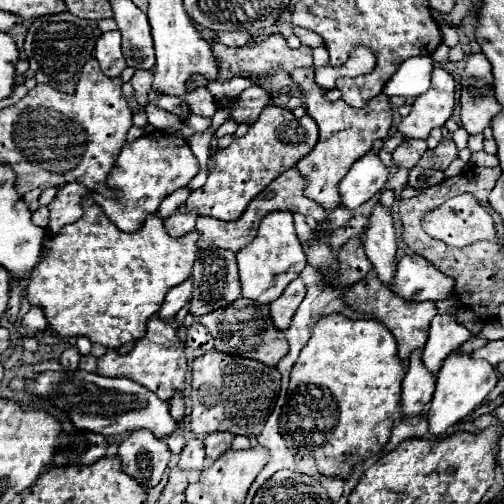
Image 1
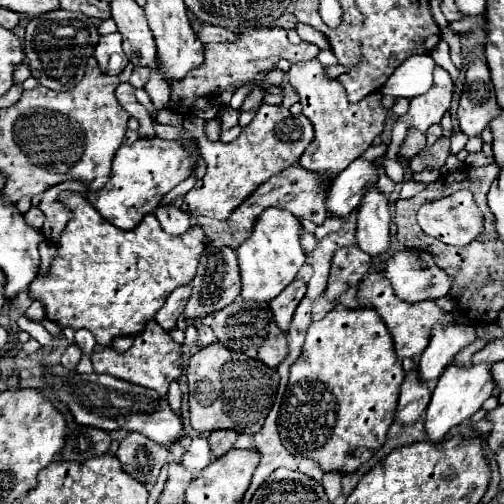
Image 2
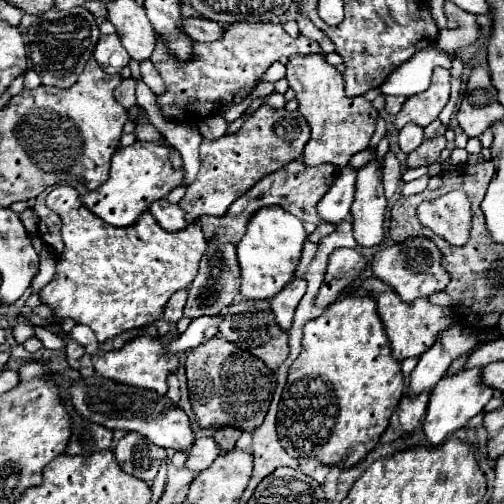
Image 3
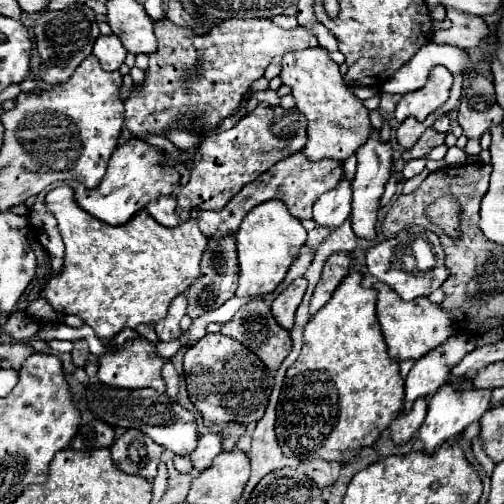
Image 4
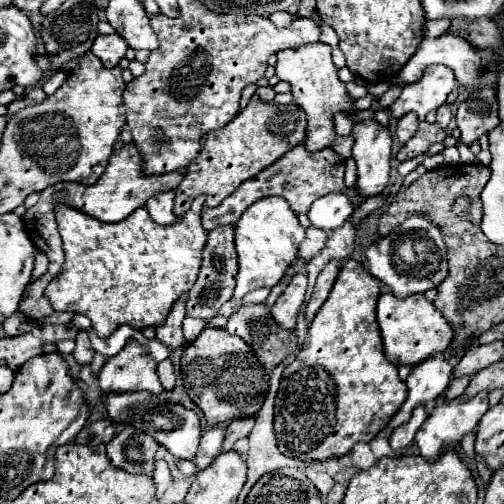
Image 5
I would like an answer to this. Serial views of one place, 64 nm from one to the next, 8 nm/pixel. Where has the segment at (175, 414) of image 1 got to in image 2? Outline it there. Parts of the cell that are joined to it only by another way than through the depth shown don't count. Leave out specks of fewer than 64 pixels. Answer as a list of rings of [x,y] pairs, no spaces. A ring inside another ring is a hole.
[[[172,382],[170,384],[170,392],[168,392],[168,404],[172,408],[174,414],[180,412],[180,404],[182,404],[182,392],[180,392],[180,386],[178,382]]]

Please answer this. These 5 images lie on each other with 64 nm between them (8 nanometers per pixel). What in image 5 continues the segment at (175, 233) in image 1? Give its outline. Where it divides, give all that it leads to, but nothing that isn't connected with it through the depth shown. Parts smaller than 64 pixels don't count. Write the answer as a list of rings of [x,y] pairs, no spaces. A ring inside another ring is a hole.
[[[160,192],[160,196],[152,196],[152,200],[148,200],[146,204],[146,210],[158,224],[174,224],[178,220],[172,208],[174,208],[174,192]]]

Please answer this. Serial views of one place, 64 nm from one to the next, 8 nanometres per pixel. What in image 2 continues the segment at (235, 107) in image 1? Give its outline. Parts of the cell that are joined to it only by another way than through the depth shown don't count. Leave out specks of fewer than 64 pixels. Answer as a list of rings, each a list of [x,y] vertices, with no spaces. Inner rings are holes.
[[[254,88],[254,90],[244,98],[244,102],[242,102],[242,106],[240,106],[240,112],[244,112],[244,110],[254,110],[254,112],[256,112],[256,110],[262,106],[264,96],[266,96],[266,92],[264,92],[262,88]]]

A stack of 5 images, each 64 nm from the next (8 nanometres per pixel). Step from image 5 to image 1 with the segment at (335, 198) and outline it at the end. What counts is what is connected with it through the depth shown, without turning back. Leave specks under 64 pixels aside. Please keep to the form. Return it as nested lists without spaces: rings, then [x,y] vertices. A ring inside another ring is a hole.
[[[370,150],[364,158],[356,160],[350,172],[340,182],[342,206],[348,210],[356,210],[364,202],[368,202],[374,194],[378,194],[388,182],[390,172],[378,158],[376,150]]]

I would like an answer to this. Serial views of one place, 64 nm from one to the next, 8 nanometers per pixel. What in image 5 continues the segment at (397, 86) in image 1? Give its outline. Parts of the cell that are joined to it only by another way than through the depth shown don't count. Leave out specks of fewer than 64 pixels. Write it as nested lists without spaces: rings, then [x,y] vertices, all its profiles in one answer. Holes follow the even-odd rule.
[[[447,31],[436,38],[424,38],[420,48],[416,50],[416,54],[404,64],[404,68],[398,72],[398,76],[394,80],[390,80],[390,84],[398,84],[398,86],[414,84],[414,82],[418,82],[422,78],[424,70],[430,64],[444,64],[444,66],[448,66],[454,72],[456,80],[462,86],[466,86],[466,88],[470,88],[474,82],[482,80],[482,76],[484,76],[482,74],[482,66],[480,66],[480,56],[476,54],[476,48],[472,48],[468,42],[464,42],[460,38],[454,38],[454,35]]]

